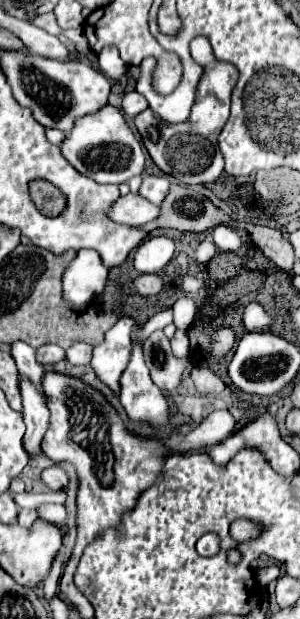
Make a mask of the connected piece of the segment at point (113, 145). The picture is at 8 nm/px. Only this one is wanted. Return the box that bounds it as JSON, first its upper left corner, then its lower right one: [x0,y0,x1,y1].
[60,105,146,185]

